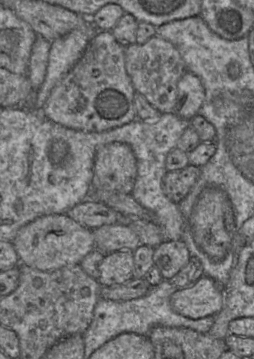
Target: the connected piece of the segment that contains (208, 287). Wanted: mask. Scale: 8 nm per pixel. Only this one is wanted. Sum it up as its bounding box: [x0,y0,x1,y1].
[170,276,223,319]

